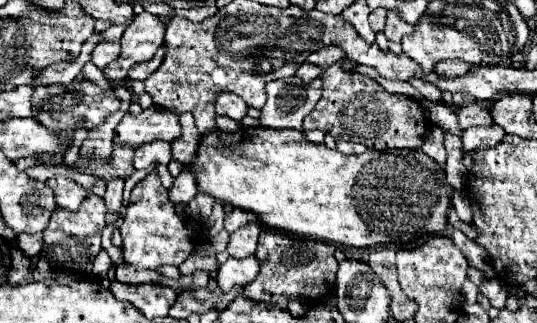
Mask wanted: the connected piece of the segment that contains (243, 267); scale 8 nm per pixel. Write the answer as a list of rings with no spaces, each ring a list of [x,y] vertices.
[[[229,257],[217,269],[217,285],[223,293],[227,293],[231,291],[231,287],[245,287],[257,277],[257,273],[259,273],[259,263],[255,257],[247,257],[247,259]]]

